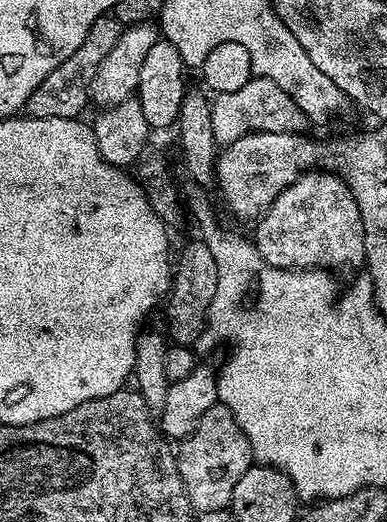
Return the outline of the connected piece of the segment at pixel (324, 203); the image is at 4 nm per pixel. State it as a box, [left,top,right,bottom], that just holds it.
[253,170,364,270]

